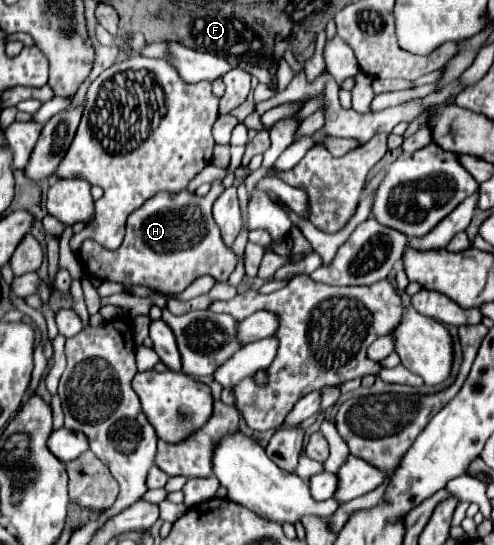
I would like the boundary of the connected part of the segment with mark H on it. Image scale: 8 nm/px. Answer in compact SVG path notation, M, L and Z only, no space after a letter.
M180 190L178 194L166 194L160 192L154 198L150 198L144 206L140 206L136 212L128 216L126 224L126 238L118 250L108 250L100 246L94 240L86 240L80 248L80 264L88 278L98 280L112 280L122 284L142 284L150 288L158 288L166 294L178 294L186 290L196 278L200 276L212 276L214 280L228 280L228 276L234 272L238 264L238 256L232 248L224 246L220 238L220 230L212 218L212 202L218 196L212 194L212 190L206 196L196 196L194 192Z

